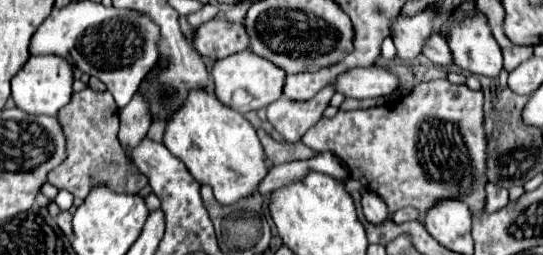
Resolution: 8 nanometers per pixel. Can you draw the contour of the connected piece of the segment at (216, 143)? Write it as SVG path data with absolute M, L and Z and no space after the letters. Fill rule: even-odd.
M191 89L191 93L187 93L187 101L167 117L163 143L175 157L179 157L185 163L189 173L199 183L213 187L213 195L221 205L231 205L239 201L239 197L245 197L247 193L255 193L257 183L269 171L265 165L265 151L257 137L255 127L241 113L235 113L233 109L225 107L209 89Z

